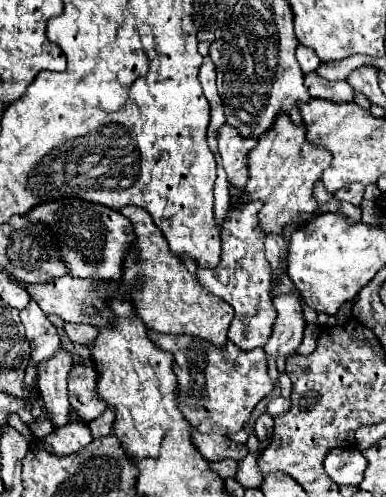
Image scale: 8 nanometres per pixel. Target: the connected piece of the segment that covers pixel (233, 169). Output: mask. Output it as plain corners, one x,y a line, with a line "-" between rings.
224,124
218,136
218,148
222,156
222,166
228,174
228,182
232,186
246,186
248,170
246,170
246,154
258,144
258,138
242,138
234,126

